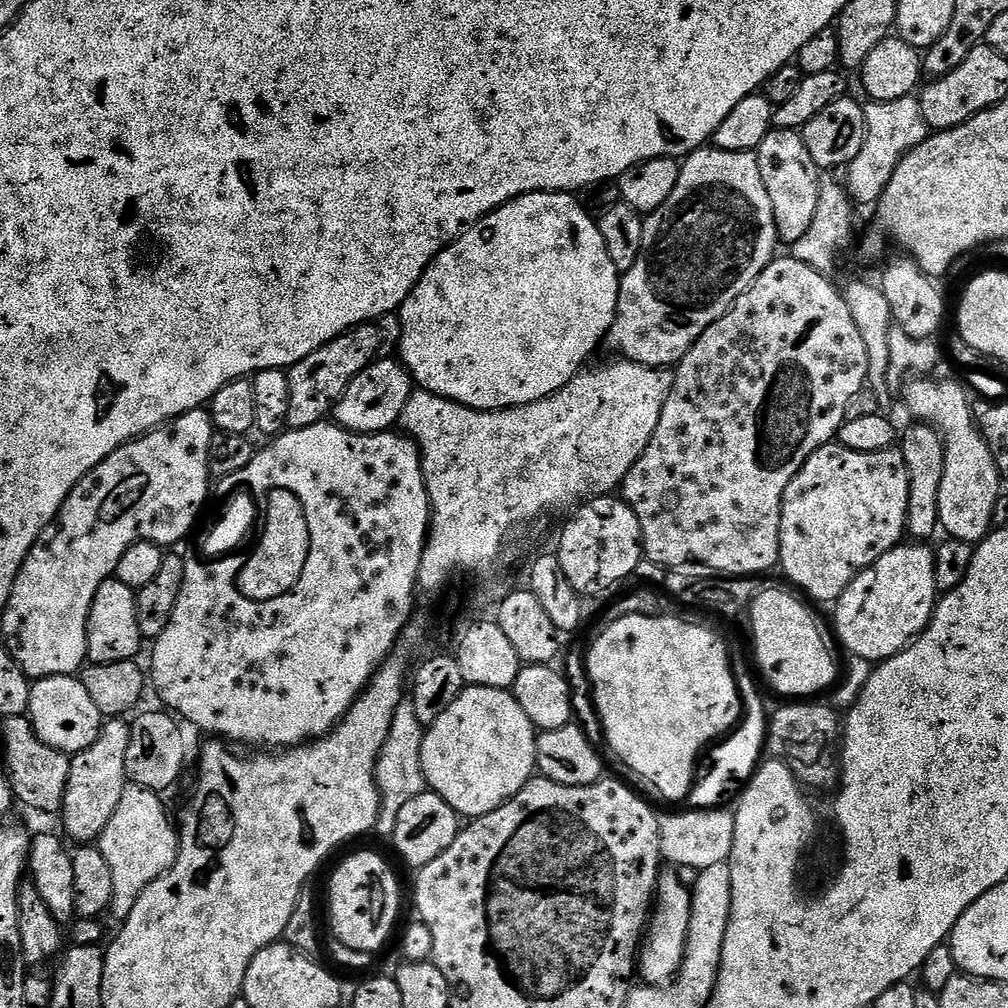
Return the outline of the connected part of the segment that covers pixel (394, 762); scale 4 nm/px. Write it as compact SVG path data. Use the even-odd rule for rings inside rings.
M412 703L400 704L394 722L390 726L390 734L386 734L386 742L376 763L376 785L380 790L378 832L381 832L384 838L391 837L394 826L398 822L398 814L405 808L406 802L418 798L418 794L426 790L422 770L422 742L425 731L426 725L418 718Z

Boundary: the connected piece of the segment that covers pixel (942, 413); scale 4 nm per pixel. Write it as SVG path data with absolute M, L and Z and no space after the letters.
M913 378L904 385L902 395L909 410L916 415L913 417L921 424L931 425L944 440L946 470L938 490L940 528L948 531L945 533L951 539L975 546L993 531L995 503L1002 493L1002 477L994 462L994 454L990 454L990 446L986 446L972 416L969 393L952 380L936 379Z

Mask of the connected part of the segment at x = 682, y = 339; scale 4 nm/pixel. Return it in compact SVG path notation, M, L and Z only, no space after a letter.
M715 146L697 148L681 163L678 186L674 186L674 194L670 194L670 198L666 198L666 202L662 202L658 210L647 213L638 262L634 262L634 266L630 266L630 270L620 277L616 317L612 329L608 331L606 344L616 351L617 357L633 360L635 364L645 364L651 368L672 368L679 364L681 358L692 349L698 337L714 322L718 322L718 318L725 316L732 309L736 299L752 285L754 278L758 278L758 274L766 270L766 266L777 255L776 244L778 245L778 237L774 222L774 206L770 206L770 194L766 194L766 186L762 182L762 170L756 161L756 152L727 152Z

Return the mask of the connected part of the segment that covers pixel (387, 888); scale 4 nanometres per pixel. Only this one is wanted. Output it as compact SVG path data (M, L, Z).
M376 852L346 857L333 870L328 884L328 912L339 943L350 946L350 950L375 954L391 938L400 916L400 884L391 866Z

